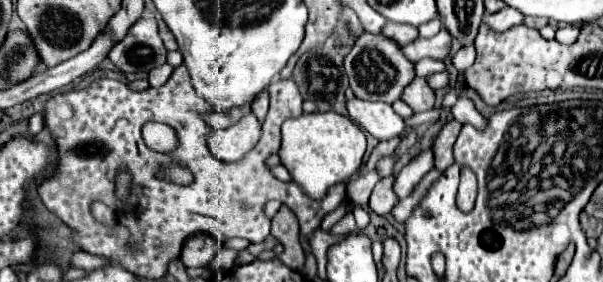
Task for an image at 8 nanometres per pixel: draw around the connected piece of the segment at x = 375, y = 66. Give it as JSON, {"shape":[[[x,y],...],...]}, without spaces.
{"shape":[[[360,34],[354,42],[354,48],[346,54],[344,72],[350,80],[350,88],[356,98],[362,100],[382,100],[382,102],[396,102],[402,96],[402,90],[414,80],[414,64],[406,60],[400,46],[394,40],[382,34]]]}

